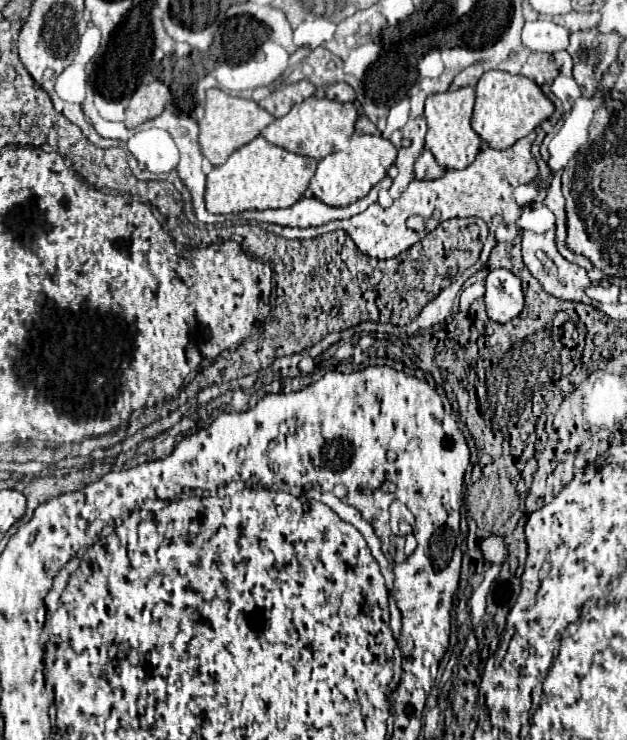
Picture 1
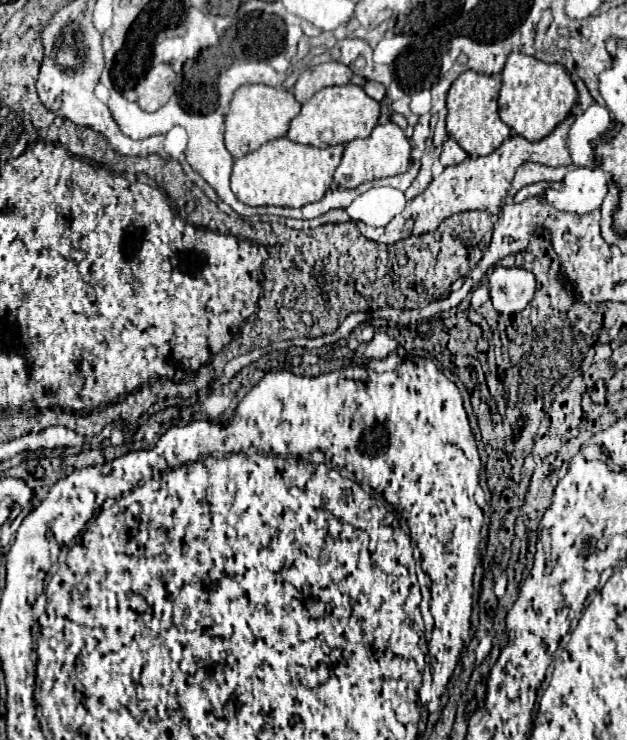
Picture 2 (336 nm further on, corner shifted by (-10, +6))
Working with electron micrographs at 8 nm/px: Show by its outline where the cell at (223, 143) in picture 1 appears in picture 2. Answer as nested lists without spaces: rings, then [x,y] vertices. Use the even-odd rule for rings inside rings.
[[[264,84],[240,86],[232,96],[230,112],[226,114],[226,134],[224,134],[226,150],[234,158],[242,158],[248,152],[258,150],[268,140],[286,136],[290,120],[300,112],[300,108],[302,106],[296,102],[296,98],[284,88],[272,88]]]

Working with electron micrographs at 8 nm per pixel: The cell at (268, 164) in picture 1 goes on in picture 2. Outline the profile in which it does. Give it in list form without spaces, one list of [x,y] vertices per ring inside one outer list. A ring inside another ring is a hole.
[[[274,138],[258,150],[234,160],[232,192],[242,204],[248,206],[290,206],[300,208],[304,204],[320,200],[330,188],[332,174],[340,164],[344,146],[314,148],[302,146],[288,138]]]

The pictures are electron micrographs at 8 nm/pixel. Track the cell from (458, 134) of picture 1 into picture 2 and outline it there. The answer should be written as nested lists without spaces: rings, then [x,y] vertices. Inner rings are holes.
[[[472,70],[460,74],[448,90],[446,130],[474,158],[494,152],[502,144],[502,140],[510,136],[510,128],[498,118],[498,104],[496,104],[498,92],[500,92],[500,78],[476,74]]]

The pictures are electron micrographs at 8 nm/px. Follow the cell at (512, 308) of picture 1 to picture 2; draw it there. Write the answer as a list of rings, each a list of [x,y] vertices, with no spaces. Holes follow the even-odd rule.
[[[496,266],[490,274],[490,298],[500,314],[514,314],[528,306],[536,292],[536,278],[526,268]]]

